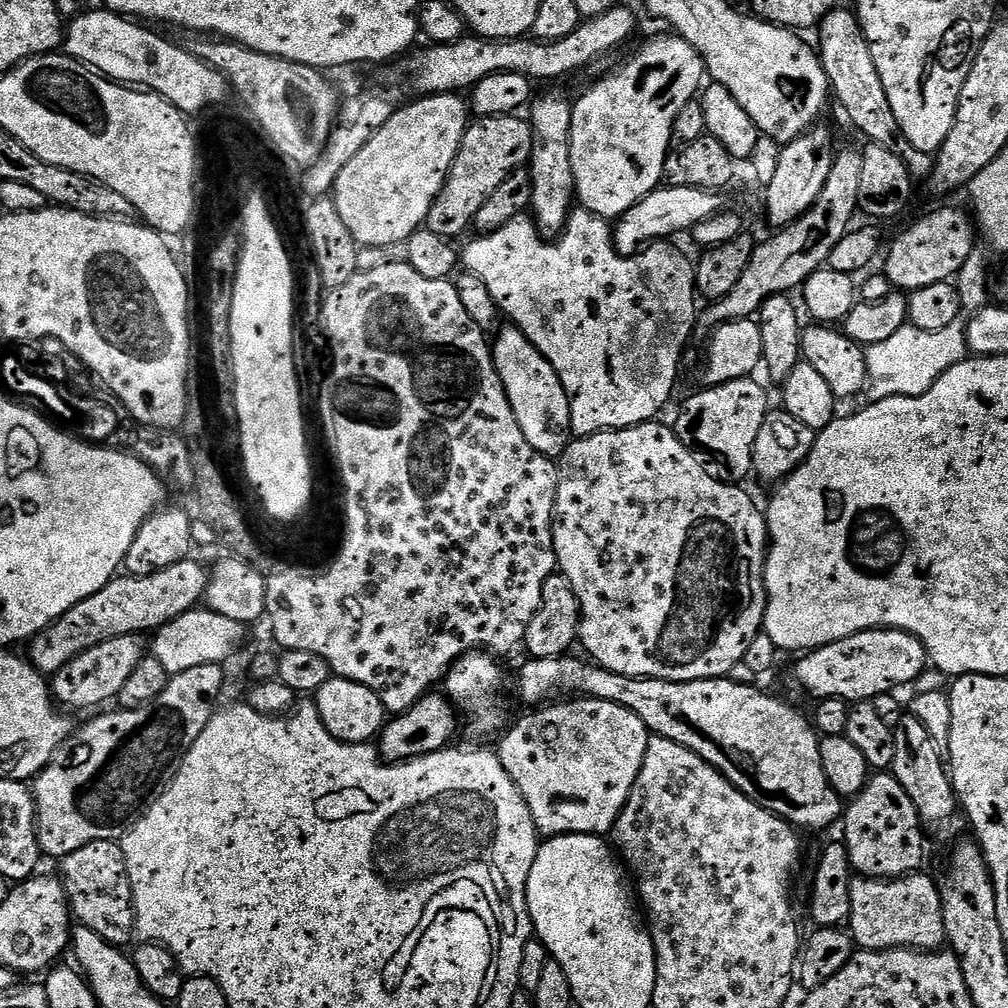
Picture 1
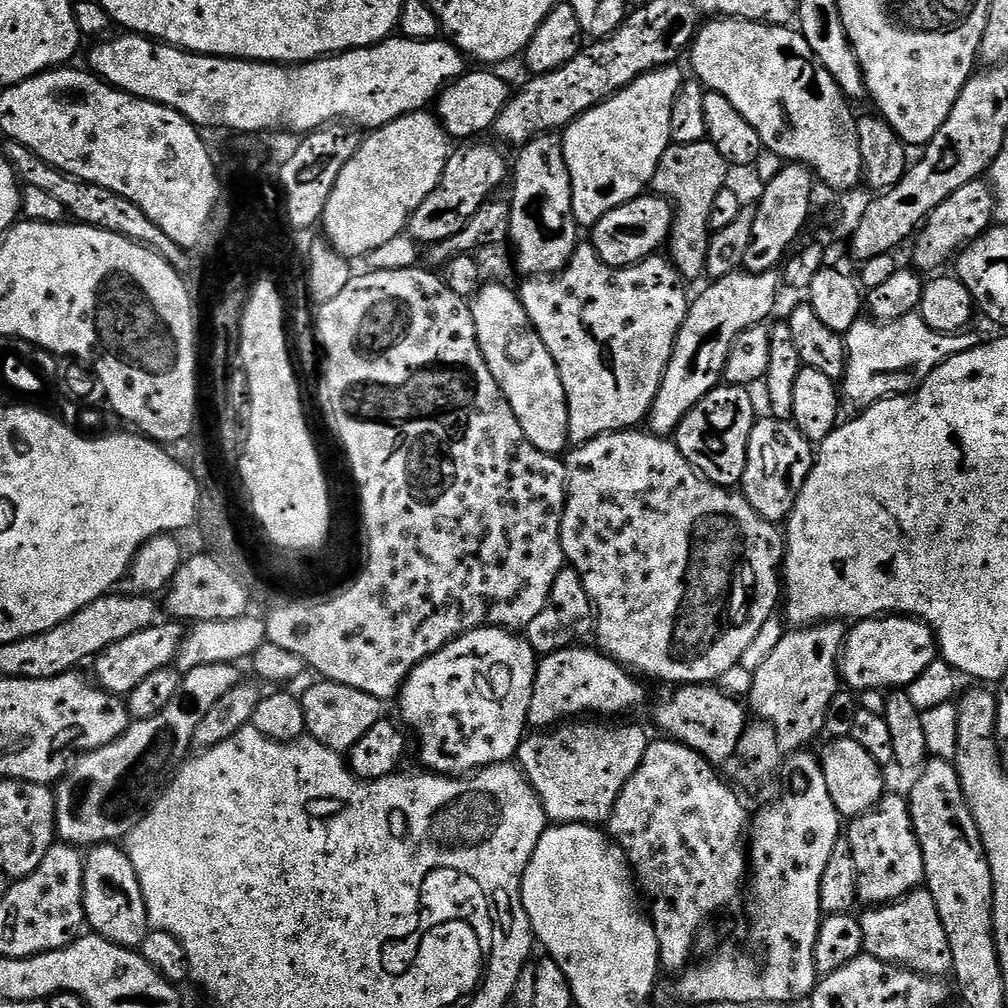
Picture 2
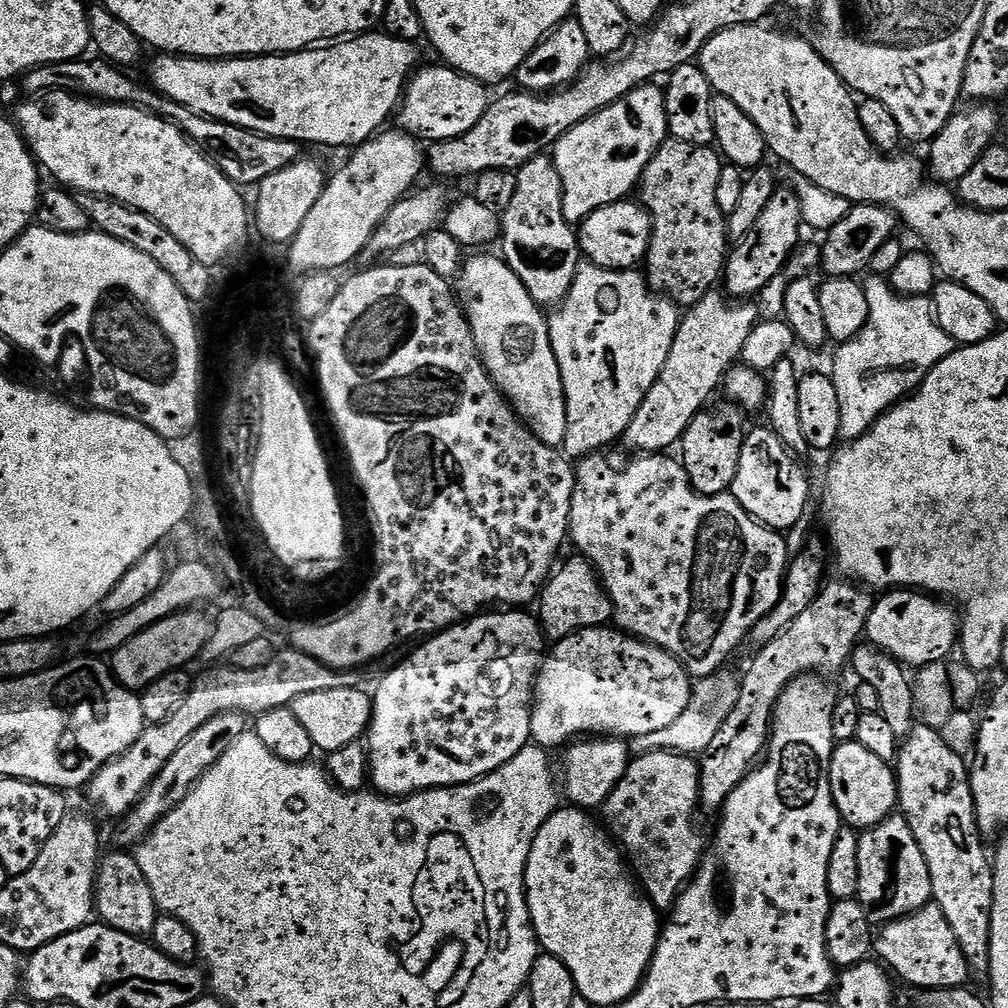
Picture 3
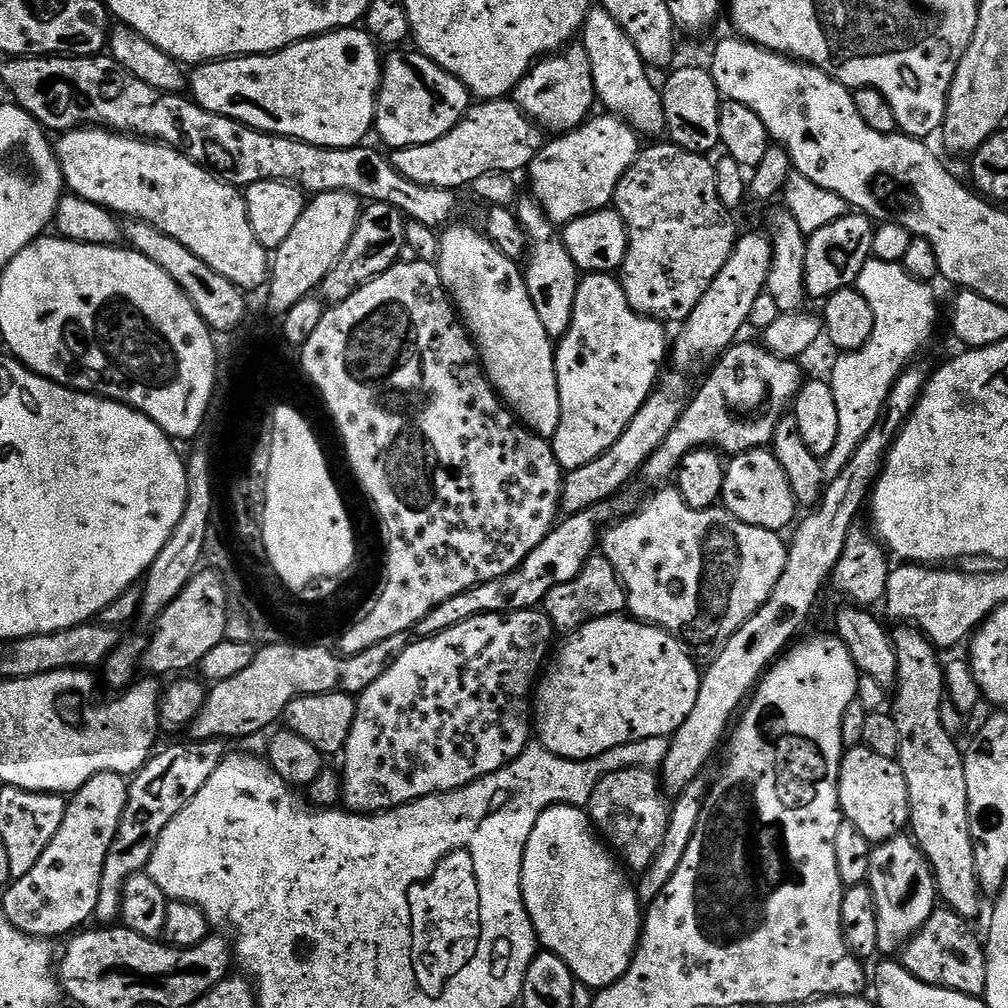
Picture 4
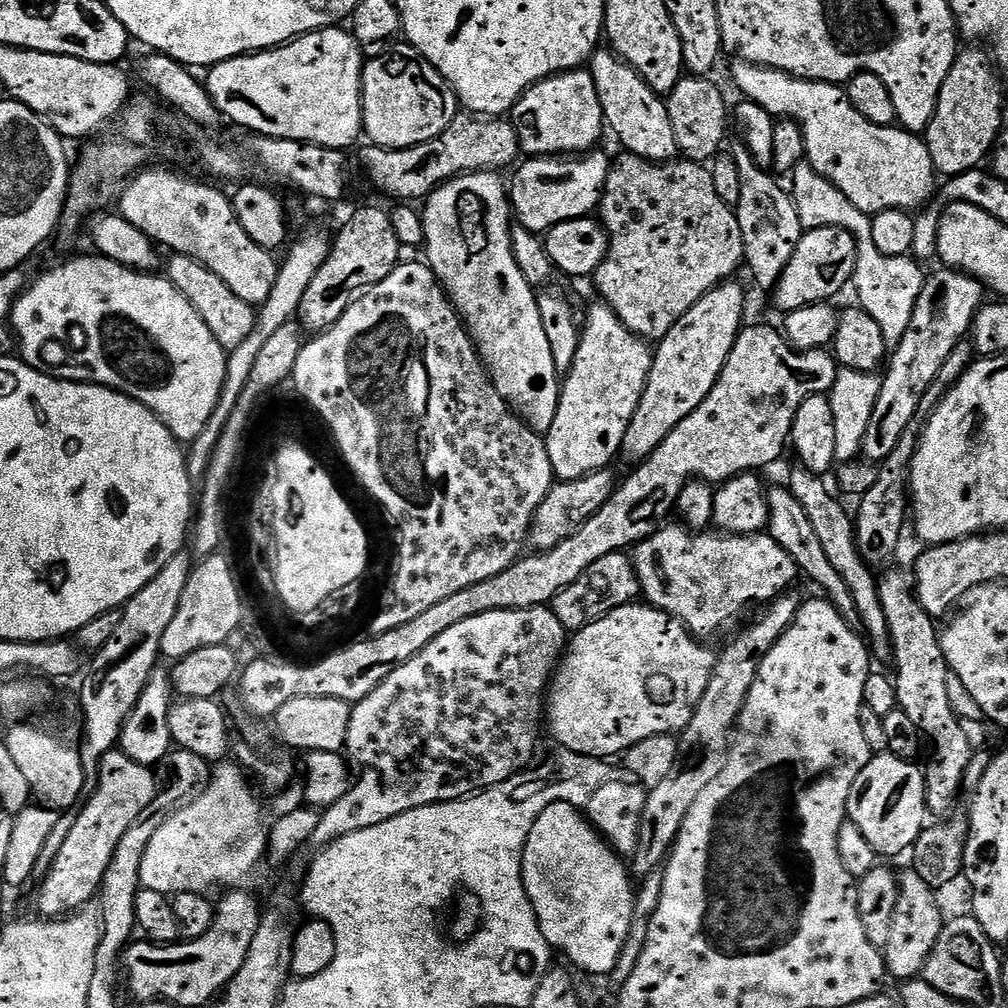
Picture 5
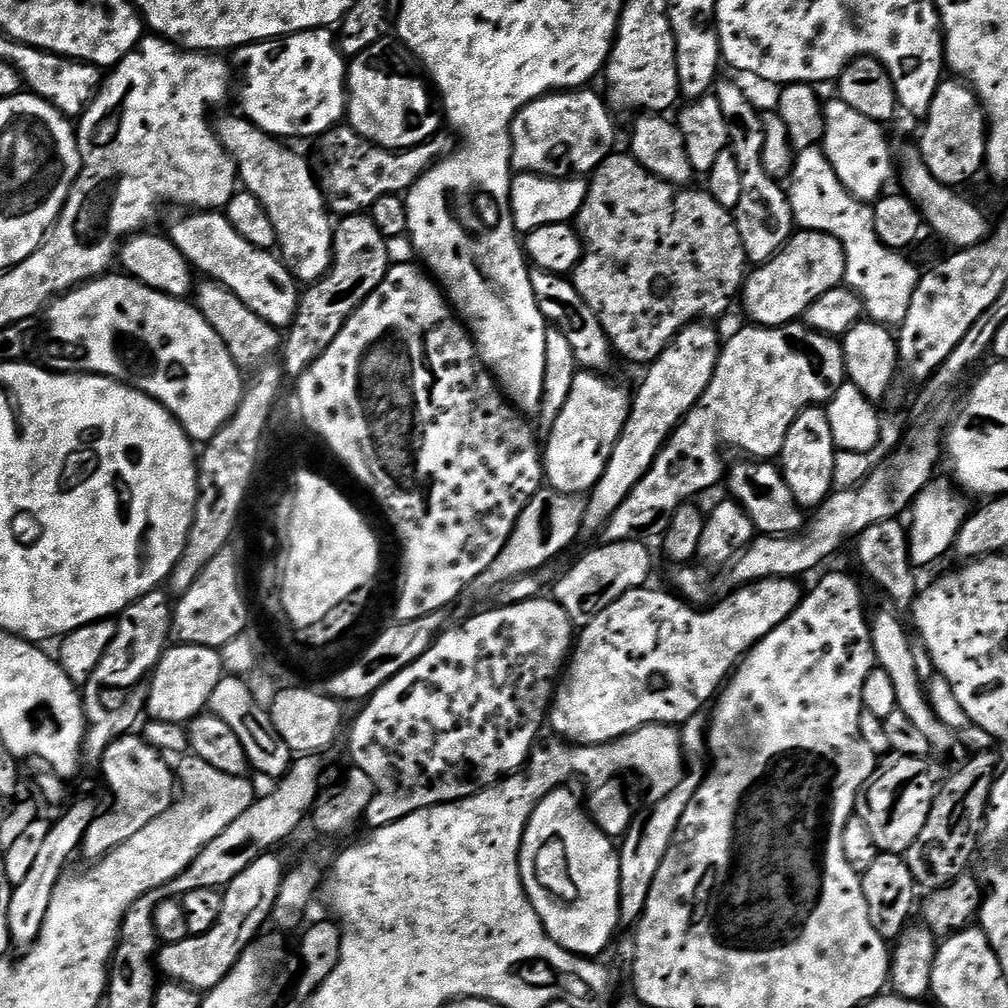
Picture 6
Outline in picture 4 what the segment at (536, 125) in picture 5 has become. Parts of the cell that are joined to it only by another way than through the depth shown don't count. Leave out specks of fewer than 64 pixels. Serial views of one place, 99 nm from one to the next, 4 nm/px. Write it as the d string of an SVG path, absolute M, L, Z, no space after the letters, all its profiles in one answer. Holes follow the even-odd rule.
M573 42L563 50L533 64L522 82L518 82L514 99L529 120L549 133L563 134L579 128L593 115L592 107L597 107L598 104L590 70L590 54L586 54L583 43Z

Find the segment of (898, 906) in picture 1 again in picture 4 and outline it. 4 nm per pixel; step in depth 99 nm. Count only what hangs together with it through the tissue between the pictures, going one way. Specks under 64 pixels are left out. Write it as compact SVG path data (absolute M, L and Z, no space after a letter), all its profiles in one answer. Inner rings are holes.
M947 906L937 907L926 926L902 950L902 963L922 982L939 988L949 988L967 996L983 997L986 986L984 944L968 928L963 916Z

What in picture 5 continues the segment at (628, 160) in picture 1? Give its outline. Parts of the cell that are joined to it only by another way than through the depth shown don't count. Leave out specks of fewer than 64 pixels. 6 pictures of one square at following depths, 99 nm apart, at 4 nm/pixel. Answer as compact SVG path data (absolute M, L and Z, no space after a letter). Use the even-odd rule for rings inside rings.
M600 150L580 154L575 158L537 156L523 162L524 165L521 163L515 169L517 172L512 184L510 180L510 208L518 224L525 230L547 234L562 222L583 216L591 217L599 209L600 195L604 192L610 171L609 157L604 157Z

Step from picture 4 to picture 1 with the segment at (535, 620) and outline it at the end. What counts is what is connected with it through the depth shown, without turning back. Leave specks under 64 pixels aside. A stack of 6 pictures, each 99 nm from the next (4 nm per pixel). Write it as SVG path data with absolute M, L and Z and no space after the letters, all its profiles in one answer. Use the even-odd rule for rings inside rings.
M473 650L461 656L451 668L448 669L447 676L442 681L443 691L447 699L468 719L468 728L476 736L492 736L503 733L508 720L508 708L504 705L504 696L500 691L504 688L504 672L500 669L501 661L495 655L489 654L483 650Z

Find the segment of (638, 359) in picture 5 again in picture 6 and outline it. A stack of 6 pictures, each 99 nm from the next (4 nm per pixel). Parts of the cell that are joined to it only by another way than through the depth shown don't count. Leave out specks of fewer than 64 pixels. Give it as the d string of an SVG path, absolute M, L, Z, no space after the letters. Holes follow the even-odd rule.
M577 371L574 378L574 386L570 386L570 398L566 398L566 406L558 414L558 422L547 429L548 445L542 448L544 462L544 480L547 487L555 492L580 496L592 491L592 487L602 478L606 470L606 462L610 462L610 454L614 454L614 442L618 442L618 434L622 434L622 426L628 417L630 407L630 392L619 388L616 384L608 381L609 377L589 371Z

